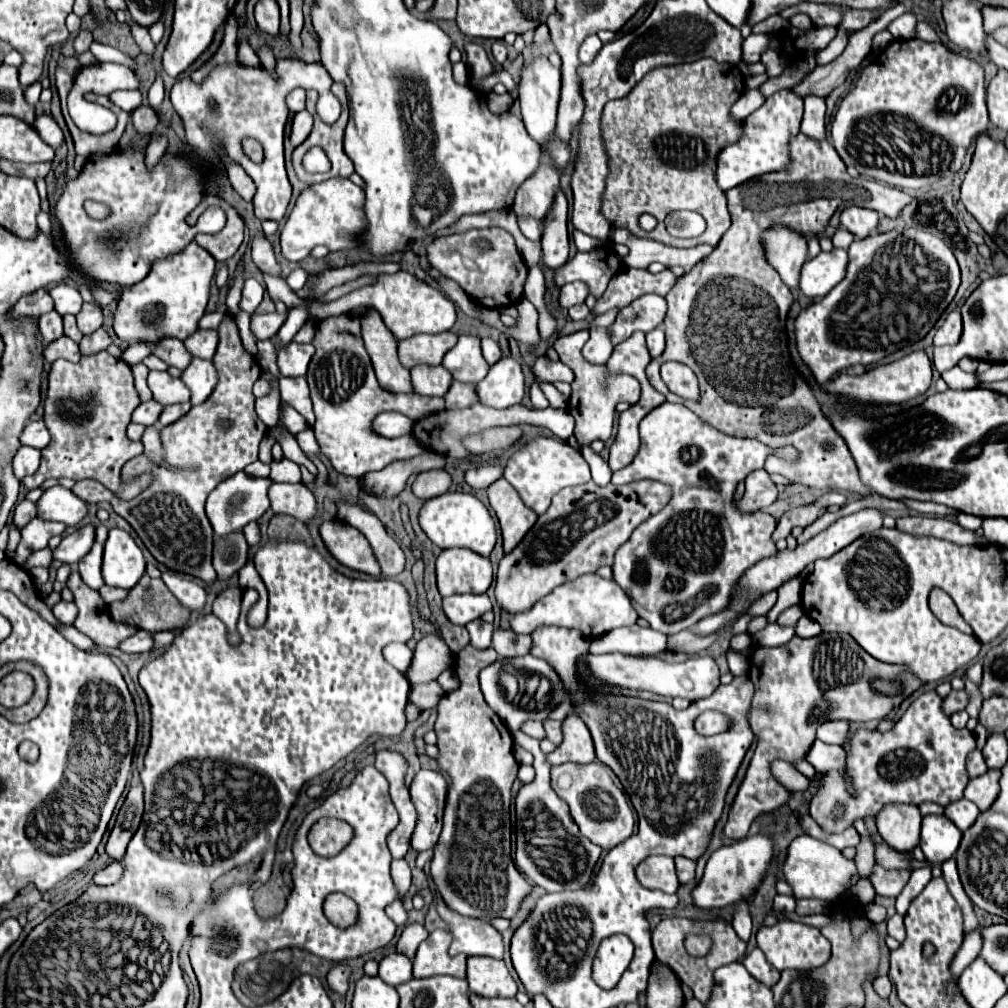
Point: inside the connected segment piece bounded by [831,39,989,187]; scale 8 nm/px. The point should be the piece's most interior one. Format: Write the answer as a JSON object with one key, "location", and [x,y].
{"location":[943,92]}

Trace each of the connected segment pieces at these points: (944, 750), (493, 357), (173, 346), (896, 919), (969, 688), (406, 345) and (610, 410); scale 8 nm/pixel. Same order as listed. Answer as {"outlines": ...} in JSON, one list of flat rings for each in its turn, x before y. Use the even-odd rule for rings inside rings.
{"outlines":[[[935,691,917,697,891,731,879,733,877,729,859,729,849,743,851,751,847,755,847,771,857,789,857,797,847,795,839,771,825,773,823,787,811,801,811,817,825,831,841,833,853,825,855,819,863,819,865,815,875,817,887,803,921,805,933,801,945,807,963,797,963,789,969,781,965,759,975,749,975,737,971,731,955,729,951,725,949,717,941,711,941,697],[837,805,843,805,839,817,833,815]],[[489,337,481,339,481,351,483,351,483,357,485,357,485,361,487,361,489,365,495,365,495,363,501,359,501,349,499,349,499,345,497,345,493,339,489,339]],[[165,339,159,341,157,347,153,349,153,355,157,355,159,359,163,359,167,365,177,367,177,369,185,369,191,361,191,355,187,353,183,341,179,339]],[[895,913,892,917,887,919,887,933,891,937,895,937,899,943,903,942,905,939,905,925,903,921,903,916]],[[963,677,965,684,965,690,969,694,969,704,966,707,966,711,970,717,978,719,979,711,982,706,983,698,982,695,974,683,967,681,967,677]],[[451,331,439,335,413,335,399,341,399,361,403,367,411,369,415,365,441,365,443,355,455,347,457,335]],[[577,331,571,335,563,335,557,337,555,341,555,351,559,353,559,359,571,367,571,371,575,373,575,381,571,383,573,393,569,397,569,413,575,417,577,425,575,425,575,439,579,445,585,445,585,441,607,441,611,437,613,431,613,423,615,423,615,405,619,401,627,401,627,403,635,403,639,399,641,387,639,381,631,375,609,375,607,367,597,367,591,365,583,359,581,349,587,343,587,331]]]}

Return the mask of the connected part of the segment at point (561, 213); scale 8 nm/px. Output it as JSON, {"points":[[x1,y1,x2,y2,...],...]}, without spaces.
{"points":[[559,191,553,201,553,209,549,209,549,217,541,221,543,263,549,269,557,269,569,259,568,212,567,198,563,191]]}

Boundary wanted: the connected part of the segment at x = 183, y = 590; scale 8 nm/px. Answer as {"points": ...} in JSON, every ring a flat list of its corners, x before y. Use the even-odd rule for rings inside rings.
{"points":[[169,570,167,573,162,573,161,579,163,579,169,591,171,591,187,609,191,609,191,611,201,611,201,609,203,609,207,594,203,585,197,583,194,577,185,575,184,573,173,573,173,571]]}

